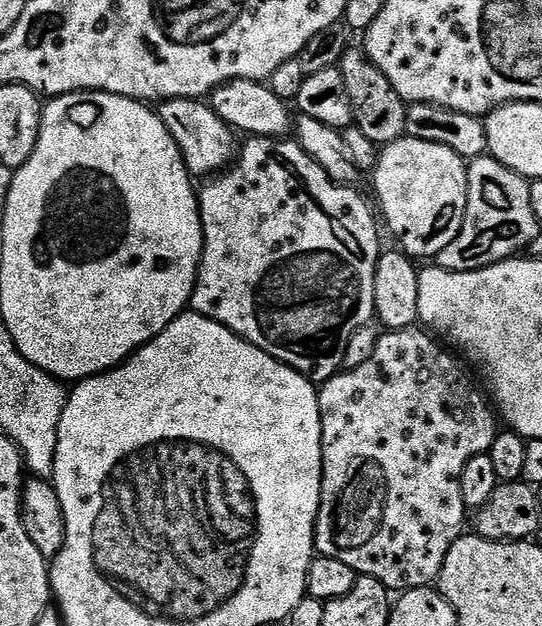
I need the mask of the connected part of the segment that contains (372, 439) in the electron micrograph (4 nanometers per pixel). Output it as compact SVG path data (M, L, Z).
M417 327L405 328L399 332L383 331L378 337L376 350L372 350L372 358L368 358L364 366L339 371L338 375L321 385L318 394L322 415L322 497L314 523L314 547L321 555L337 558L338 561L352 566L352 570L359 576L376 578L384 587L398 594L405 592L407 588L425 588L437 581L444 566L444 558L448 558L448 550L452 550L459 536L463 535L462 523L465 520L467 523L468 520L468 509L460 494L460 474L464 474L464 466L473 456L485 456L489 453L492 442L500 431L495 409L466 377L467 369L461 363L458 365L429 331L418 331Z

